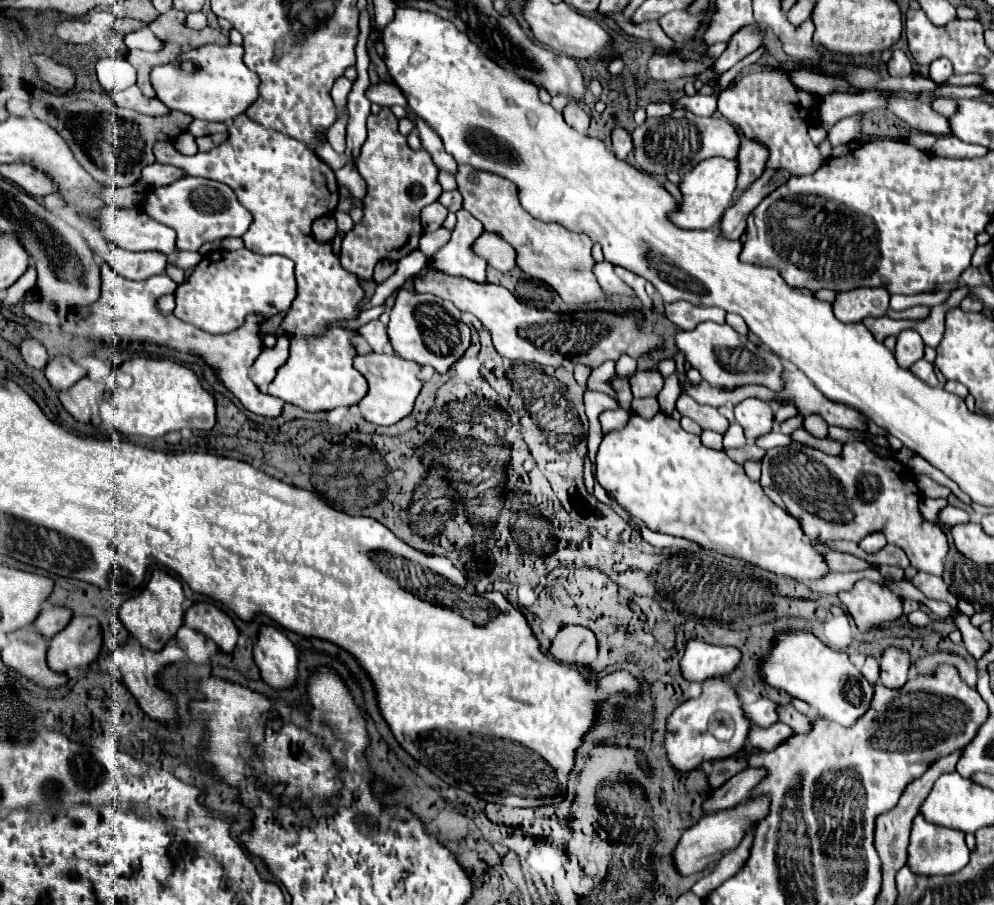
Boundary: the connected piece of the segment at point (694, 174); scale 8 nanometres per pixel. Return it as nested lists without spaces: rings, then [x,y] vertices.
[[[712,157],[700,161],[690,173],[682,177],[680,191],[684,199],[680,201],[680,213],[672,213],[672,219],[682,229],[712,229],[720,223],[724,211],[732,205],[732,193],[738,179],[738,159]]]

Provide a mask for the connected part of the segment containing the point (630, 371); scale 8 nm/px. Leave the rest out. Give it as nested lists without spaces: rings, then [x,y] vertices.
[[[622,355],[618,361],[616,361],[616,373],[620,377],[630,377],[636,373],[636,359],[630,357],[630,355]]]

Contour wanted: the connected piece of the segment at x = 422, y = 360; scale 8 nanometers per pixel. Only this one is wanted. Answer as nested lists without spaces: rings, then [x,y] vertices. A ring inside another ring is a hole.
[[[398,289],[396,303],[390,309],[388,337],[394,351],[420,365],[432,365],[438,373],[446,373],[454,361],[458,361],[470,347],[470,327],[454,319],[434,295]]]

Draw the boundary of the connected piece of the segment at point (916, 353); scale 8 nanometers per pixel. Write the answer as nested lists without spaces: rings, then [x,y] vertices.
[[[912,329],[902,331],[902,333],[898,335],[894,353],[896,353],[896,359],[908,369],[910,365],[914,365],[918,359],[924,357],[924,341],[922,341],[922,337],[920,337],[916,331],[912,331]]]

